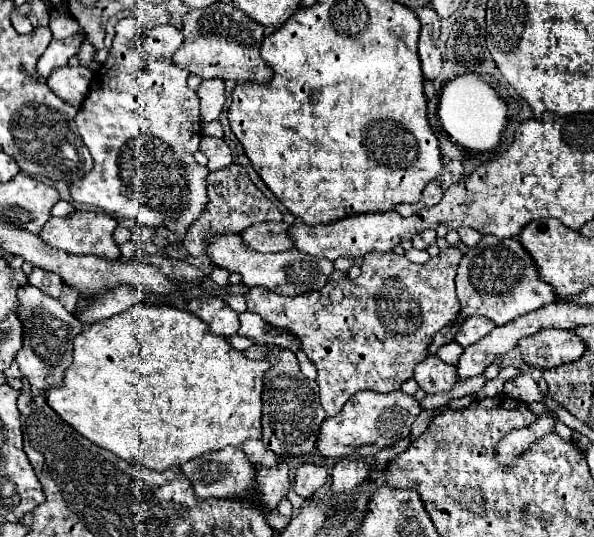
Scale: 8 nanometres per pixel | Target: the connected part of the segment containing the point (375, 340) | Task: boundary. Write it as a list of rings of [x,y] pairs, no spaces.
[[[454,247],[440,251],[424,265],[416,265],[394,251],[372,251],[364,255],[360,267],[362,273],[356,279],[342,277],[340,281],[328,281],[322,289],[296,297],[284,297],[264,287],[252,287],[246,293],[246,303],[248,311],[258,313],[272,327],[290,331],[300,339],[302,351],[318,369],[316,383],[320,387],[320,405],[328,417],[334,417],[342,411],[344,403],[362,389],[372,389],[376,393],[400,389],[400,385],[412,377],[414,367],[428,357],[432,337],[460,313],[460,303],[454,291],[454,277],[460,259],[462,253]]]

